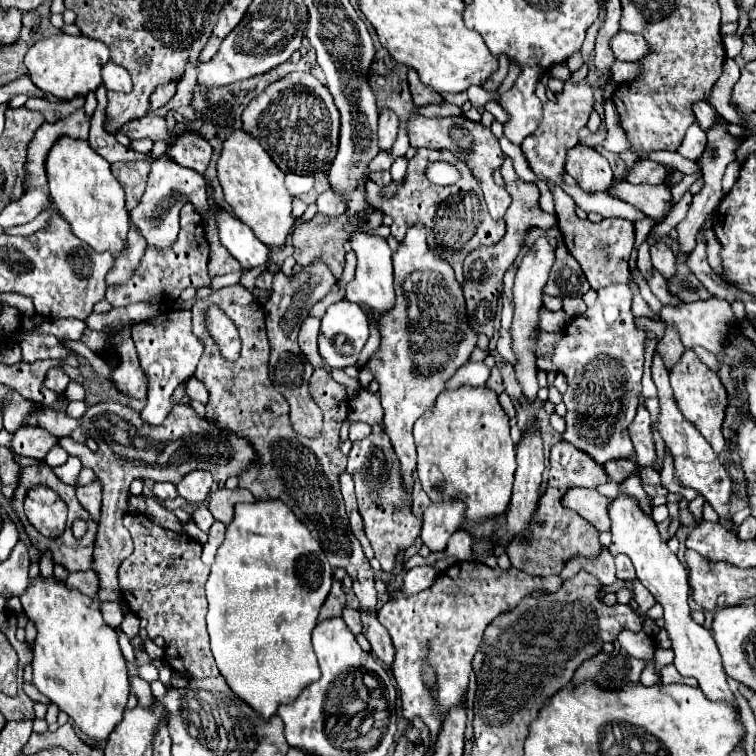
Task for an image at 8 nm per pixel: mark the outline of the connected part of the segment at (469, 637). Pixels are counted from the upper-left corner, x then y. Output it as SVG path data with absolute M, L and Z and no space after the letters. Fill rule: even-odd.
M456 562L450 568L450 576L438 576L432 588L422 590L414 596L394 594L396 600L386 602L380 608L378 620L386 626L396 650L390 670L400 688L402 712L406 720L420 716L430 728L434 742L446 710L464 702L468 676L472 672L472 658L482 642L482 634L488 624L498 614L512 610L532 590L542 588L548 592L556 592L560 586L560 576L530 578L516 568L502 572L500 568L488 568L482 562ZM426 660L436 668L438 694L432 694L420 678L420 668Z

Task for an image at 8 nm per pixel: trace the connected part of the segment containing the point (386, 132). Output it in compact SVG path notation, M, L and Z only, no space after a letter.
M384 110L378 120L378 146L382 152L390 152L398 132L398 116L392 110Z

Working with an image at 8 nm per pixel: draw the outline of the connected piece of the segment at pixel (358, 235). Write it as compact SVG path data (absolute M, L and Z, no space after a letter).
M358 224L354 234L350 236L352 250L358 256L358 270L356 270L356 278L346 286L346 298L356 304L364 302L378 314L386 314L396 304L396 294L392 284L392 250L388 248L386 240L382 240L380 236L368 236L366 232L362 232L362 226L364 224Z

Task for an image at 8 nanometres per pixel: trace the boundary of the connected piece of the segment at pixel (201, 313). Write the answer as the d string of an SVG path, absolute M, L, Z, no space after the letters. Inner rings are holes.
M238 284L226 286L216 290L212 296L196 302L192 306L192 314L194 334L198 334L206 346L196 368L196 378L206 384L210 394L206 404L206 418L214 420L222 428L234 430L236 434L250 438L258 454L258 462L238 478L238 486L250 490L258 500L282 500L308 526L312 536L320 540L320 546L330 566L344 568L346 574L352 578L352 590L360 600L360 608L376 612L374 570L370 568L360 542L350 532L350 522L344 512L344 500L338 482L338 476L340 472L344 472L348 462L348 458L336 448L342 422L348 418L350 410L346 386L334 382L324 368L316 368L310 382L310 392L324 414L324 426L320 436L316 438L296 434L290 422L288 402L282 394L278 394L268 378L270 342L264 326L264 310L258 300ZM212 304L216 304L228 318L232 318L240 332L242 352L236 362L228 362L226 358L222 358L218 344L204 324L206 312Z

